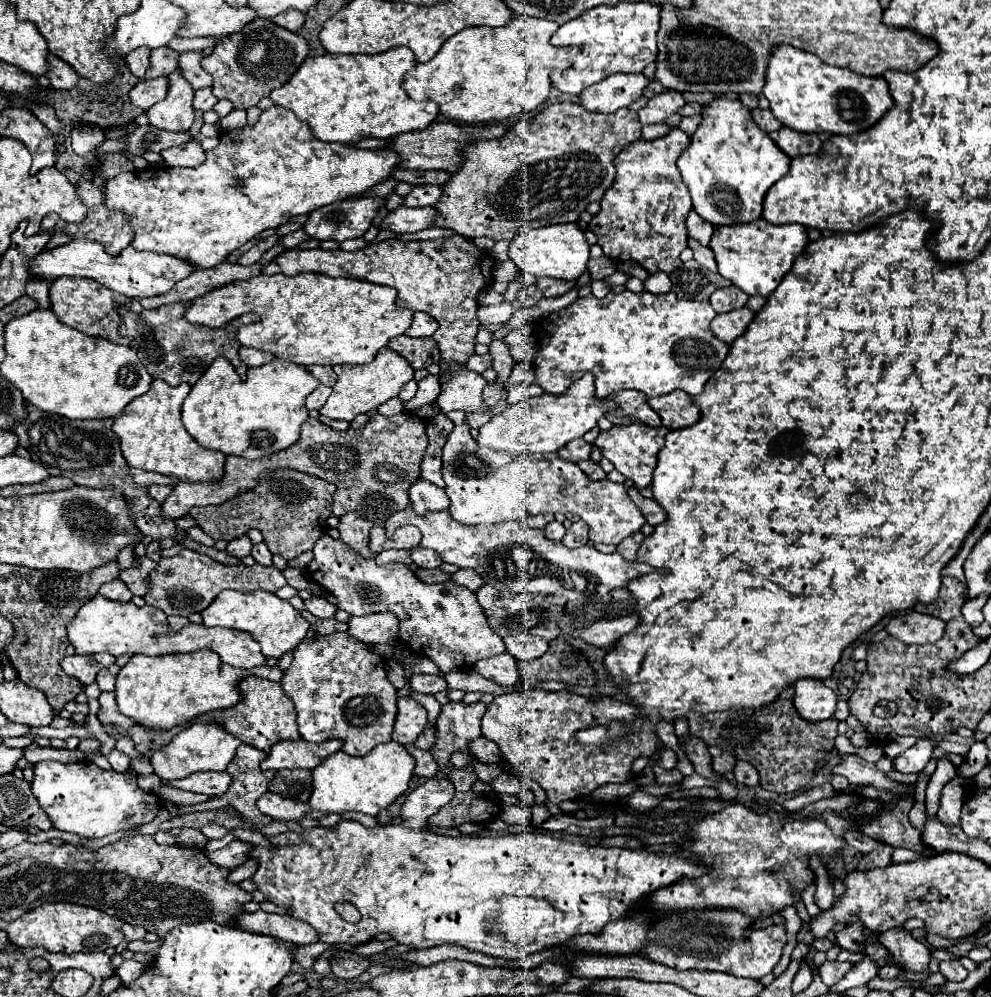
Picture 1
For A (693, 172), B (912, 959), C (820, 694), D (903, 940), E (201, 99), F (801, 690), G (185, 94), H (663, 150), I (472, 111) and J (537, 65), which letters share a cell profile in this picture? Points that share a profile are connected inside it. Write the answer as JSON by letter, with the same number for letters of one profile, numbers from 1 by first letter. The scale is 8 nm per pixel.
{"A":1,"B":2,"C":3,"D":2,"E":4,"F":3,"G":5,"H":6,"I":7,"J":7}

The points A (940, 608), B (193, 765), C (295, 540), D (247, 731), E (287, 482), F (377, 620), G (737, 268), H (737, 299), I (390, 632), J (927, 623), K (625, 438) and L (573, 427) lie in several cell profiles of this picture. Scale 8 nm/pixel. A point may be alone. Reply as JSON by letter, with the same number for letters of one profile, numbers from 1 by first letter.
{"A":1,"B":2,"C":3,"D":4,"E":3,"F":5,"G":6,"H":7,"I":5,"J":8,"K":9,"L":10}

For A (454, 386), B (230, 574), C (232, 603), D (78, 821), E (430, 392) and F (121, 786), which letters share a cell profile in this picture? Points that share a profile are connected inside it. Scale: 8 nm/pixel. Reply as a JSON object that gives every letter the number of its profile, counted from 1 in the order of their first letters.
{"A":1,"B":2,"C":3,"D":4,"E":5,"F":4}

